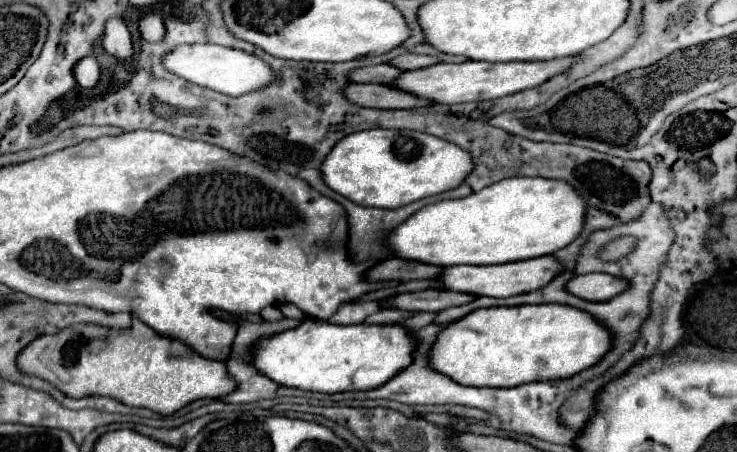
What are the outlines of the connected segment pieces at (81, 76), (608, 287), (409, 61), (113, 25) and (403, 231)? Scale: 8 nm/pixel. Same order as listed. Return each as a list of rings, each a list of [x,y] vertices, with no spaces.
[[[84,56],[84,58],[80,58],[80,60],[74,64],[72,72],[74,72],[76,82],[78,82],[82,88],[92,88],[92,86],[98,82],[98,78],[100,78],[100,68],[98,68],[98,62],[96,62],[94,56]]]
[[[580,274],[574,276],[572,280],[568,280],[566,290],[582,300],[590,300],[590,302],[604,302],[610,300],[612,296],[616,296],[616,292],[624,290],[624,282],[616,276],[610,274]]]
[[[402,54],[396,56],[394,60],[390,60],[390,66],[396,66],[400,70],[416,70],[416,68],[426,68],[436,64],[438,60],[434,56],[418,56],[418,54]]]
[[[114,16],[106,22],[106,30],[104,30],[104,38],[102,38],[104,50],[110,52],[116,58],[130,58],[132,56],[132,40],[130,40],[130,32],[126,28],[126,22],[120,16]]]
[[[506,178],[466,198],[440,200],[420,208],[408,220],[388,232],[384,244],[404,260],[418,260],[434,266],[454,264],[504,264],[552,254],[568,246],[584,226],[584,200],[568,184],[544,178]]]

